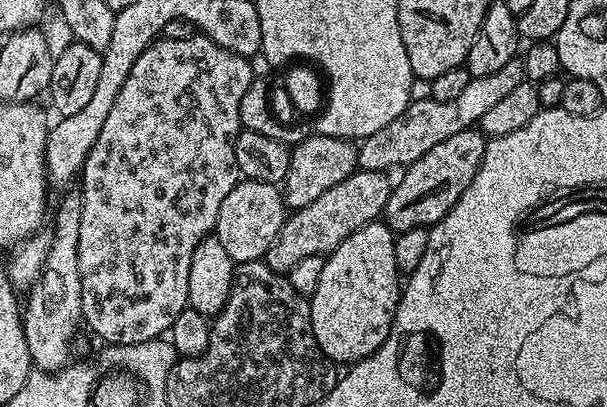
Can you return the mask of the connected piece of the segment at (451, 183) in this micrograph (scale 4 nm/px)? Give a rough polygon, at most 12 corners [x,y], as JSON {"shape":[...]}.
{"shape":[[476,128],[434,144],[386,200],[394,232],[431,228],[484,159]]}

